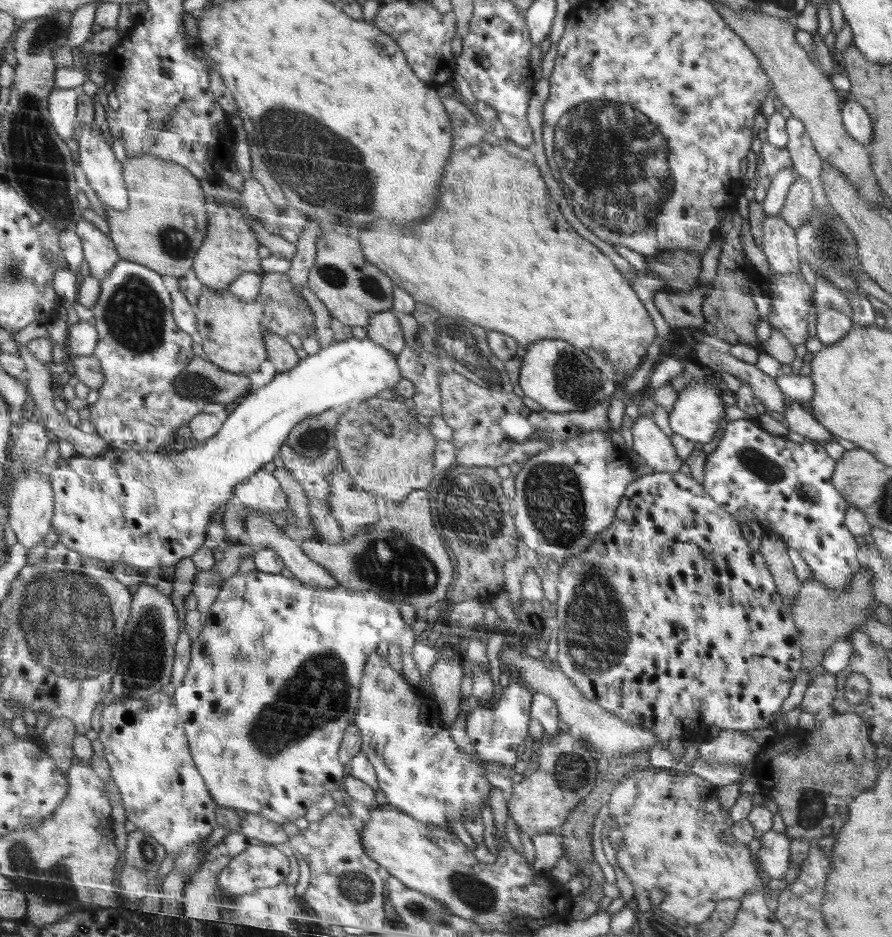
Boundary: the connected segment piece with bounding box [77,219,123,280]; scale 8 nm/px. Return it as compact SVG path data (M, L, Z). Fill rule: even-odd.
M85 219L78 223L77 233L84 240L86 261L90 264L91 274L106 279L123 259L113 237L102 232L94 222Z

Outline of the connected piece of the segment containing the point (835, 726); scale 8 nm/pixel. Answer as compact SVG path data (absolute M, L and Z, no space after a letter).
M834 712L804 738L782 738L766 748L768 756L760 754L753 775L760 782L761 790L772 794L786 826L785 835L790 840L811 841L838 835L848 818L850 803L876 784L876 758L874 766L862 768L860 760L856 760L856 752L876 756L869 727L858 714Z

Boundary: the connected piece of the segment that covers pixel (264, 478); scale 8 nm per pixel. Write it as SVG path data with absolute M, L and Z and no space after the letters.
M264 468L250 475L245 483L240 483L235 493L238 503L256 512L281 514L283 510L288 509L287 497L280 483L272 472Z

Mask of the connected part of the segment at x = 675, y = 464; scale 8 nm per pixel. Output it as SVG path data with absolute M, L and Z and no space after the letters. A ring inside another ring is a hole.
M633 413L632 416L634 416L631 426L633 450L646 460L646 466L650 466L655 472L679 471L684 460L676 454L671 438L648 414Z

